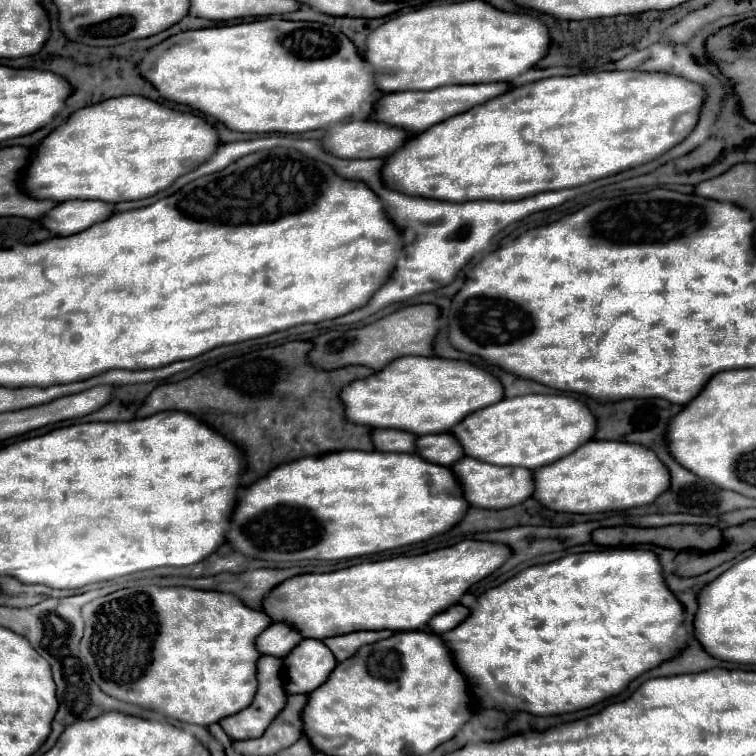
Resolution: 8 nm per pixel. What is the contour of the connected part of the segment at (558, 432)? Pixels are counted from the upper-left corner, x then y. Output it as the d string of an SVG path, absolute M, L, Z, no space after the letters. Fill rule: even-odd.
M527 394L505 398L493 406L473 412L451 430L467 456L497 466L523 466L537 470L569 456L589 442L597 432L597 418L589 406L565 394Z

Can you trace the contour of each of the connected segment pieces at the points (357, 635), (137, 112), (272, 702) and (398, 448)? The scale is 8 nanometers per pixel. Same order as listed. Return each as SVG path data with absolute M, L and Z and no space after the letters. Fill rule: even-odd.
M351 632L347 636L333 636L323 640L323 644L333 652L333 656L337 658L337 662L343 662L347 658L351 658L363 644L373 644L375 640L383 640L387 636L391 636L393 632Z
M119 96L99 104L81 108L69 116L69 120L51 132L39 148L33 152L33 162L27 166L23 188L35 198L65 200L105 200L125 202L155 196L167 190L179 176L199 168L207 162L219 146L219 134L213 124L193 112L181 112L149 100L145 96Z
M261 656L259 662L257 662L257 692L255 692L255 698L253 702L237 712L235 716L227 716L223 718L219 724L221 728L227 732L227 736L231 740L249 740L249 738L259 738L265 728L269 726L269 722L277 716L277 712L285 706L285 700L287 700L287 694L283 690L283 678L281 678L281 670L283 670L283 660L281 658L275 658L275 656Z
M393 428L373 430L375 450L381 450L381 452L413 452L415 440L417 436L405 430L393 430Z

